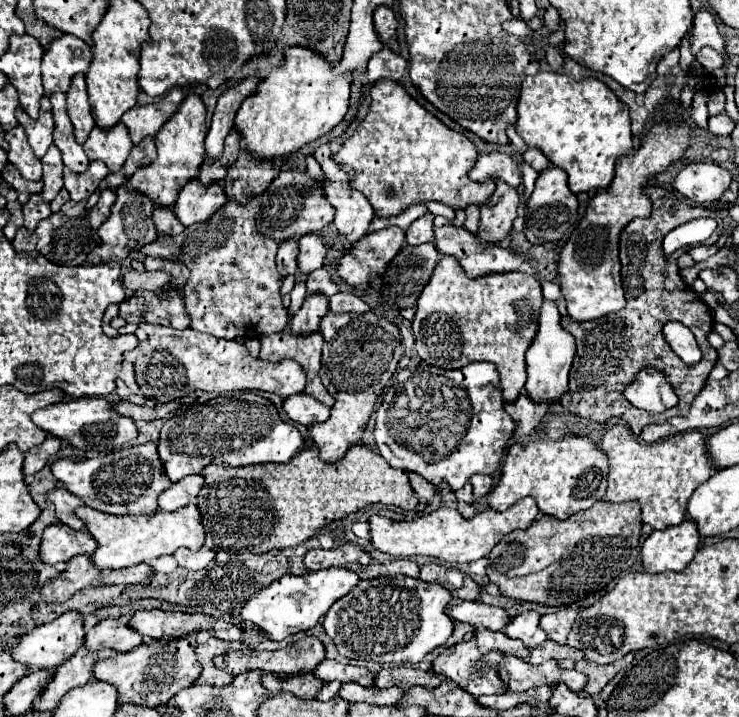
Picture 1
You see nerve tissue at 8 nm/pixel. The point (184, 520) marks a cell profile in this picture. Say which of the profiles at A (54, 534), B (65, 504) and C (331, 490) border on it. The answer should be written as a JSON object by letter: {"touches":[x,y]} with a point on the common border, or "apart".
{"A":{"touches":[95,539]},"B":{"touches":[79,517]},"C":{"touches":[201,521]}}

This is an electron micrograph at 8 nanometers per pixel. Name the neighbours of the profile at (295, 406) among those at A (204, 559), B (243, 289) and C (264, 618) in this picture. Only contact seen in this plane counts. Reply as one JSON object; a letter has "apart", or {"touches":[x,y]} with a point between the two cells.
{"A":"apart","B":"apart","C":"apart"}

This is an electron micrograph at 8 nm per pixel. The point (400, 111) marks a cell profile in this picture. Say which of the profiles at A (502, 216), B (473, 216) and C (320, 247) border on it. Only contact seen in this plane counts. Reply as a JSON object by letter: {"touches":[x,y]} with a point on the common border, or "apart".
{"A":{"touches":[491,194]},"B":{"touches":[471,203]},"C":"apart"}

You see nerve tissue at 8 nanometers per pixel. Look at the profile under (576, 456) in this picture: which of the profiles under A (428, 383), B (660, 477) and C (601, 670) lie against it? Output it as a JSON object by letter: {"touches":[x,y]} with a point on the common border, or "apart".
{"A":{"touches":[503,458]},"B":{"touches":[609,468]},"C":"apart"}

